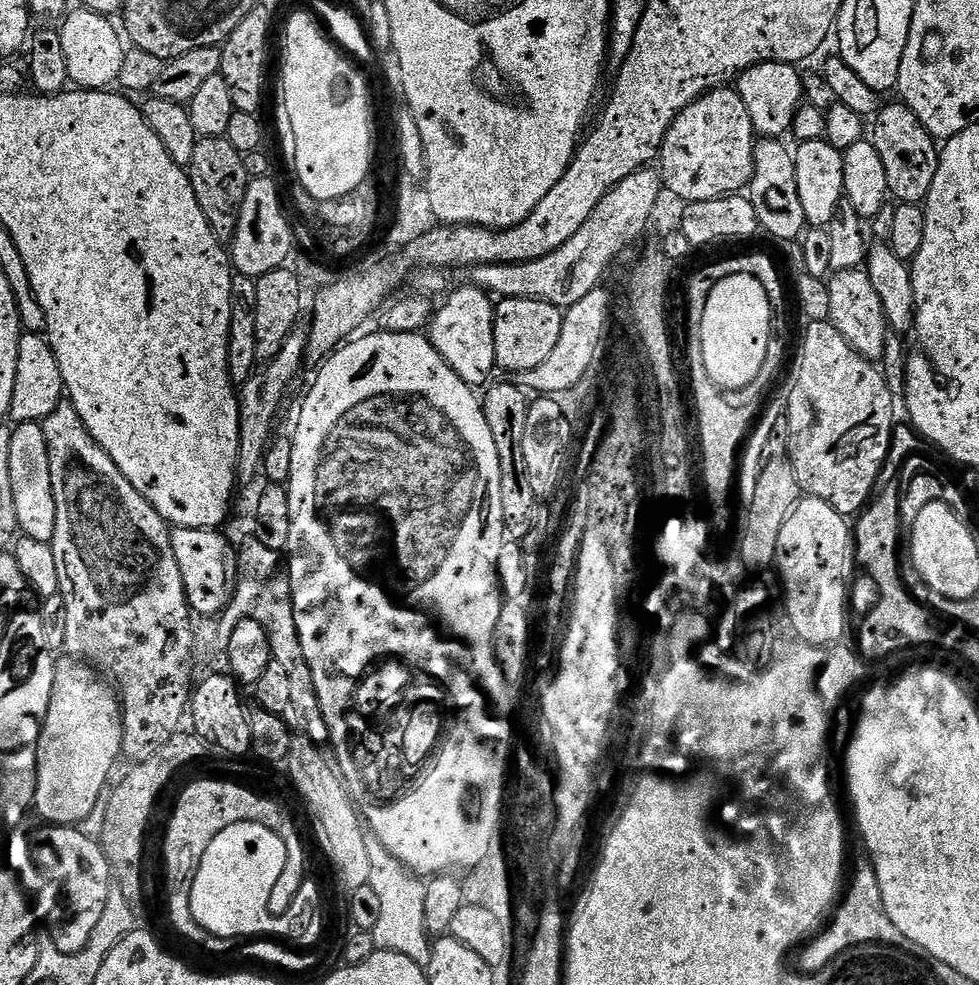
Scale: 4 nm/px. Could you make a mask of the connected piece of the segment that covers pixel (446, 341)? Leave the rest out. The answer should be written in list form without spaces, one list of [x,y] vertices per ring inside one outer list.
[[[463,287],[457,292],[449,291],[446,296],[448,301],[441,308],[439,305],[435,309],[430,325],[430,339],[438,354],[442,354],[442,358],[452,367],[454,374],[462,378],[462,382],[473,386],[487,385],[493,379],[492,372],[497,371],[494,354],[494,300],[481,288]]]

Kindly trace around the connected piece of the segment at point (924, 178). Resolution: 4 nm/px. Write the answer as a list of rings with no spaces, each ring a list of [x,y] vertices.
[[[903,102],[895,103],[885,103],[876,113],[876,125],[873,128],[871,125],[870,139],[882,158],[891,199],[902,204],[923,205],[930,194],[930,186],[934,186],[934,174],[938,174],[940,148],[936,137],[928,133],[922,122],[918,122],[918,114]]]

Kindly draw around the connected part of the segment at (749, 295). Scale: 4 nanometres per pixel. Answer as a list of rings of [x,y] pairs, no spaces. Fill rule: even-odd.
[[[738,274],[718,282],[710,291],[706,310],[702,314],[702,358],[706,358],[706,370],[710,370],[710,378],[714,378],[716,387],[725,390],[738,390],[754,382],[759,370],[766,360],[767,346],[773,336],[772,307],[768,301],[768,291],[764,289],[763,280],[756,276]]]

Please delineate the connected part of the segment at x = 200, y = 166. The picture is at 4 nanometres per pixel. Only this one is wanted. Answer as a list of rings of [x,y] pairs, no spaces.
[[[202,136],[196,141],[194,158],[190,158],[186,171],[194,186],[198,206],[202,206],[206,222],[210,222],[210,230],[214,230],[221,242],[232,241],[236,237],[238,218],[249,182],[243,155],[234,150],[234,146],[230,146],[223,136]]]

